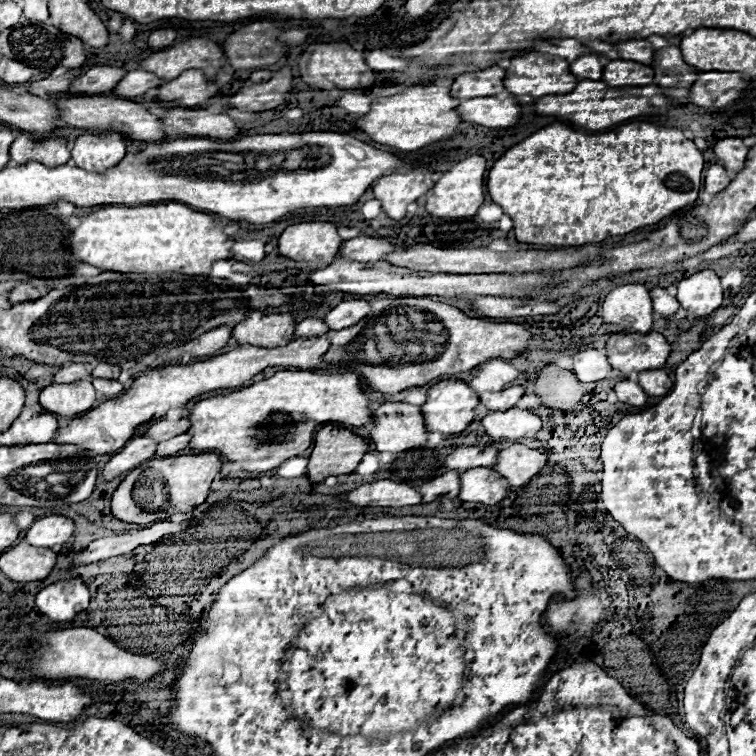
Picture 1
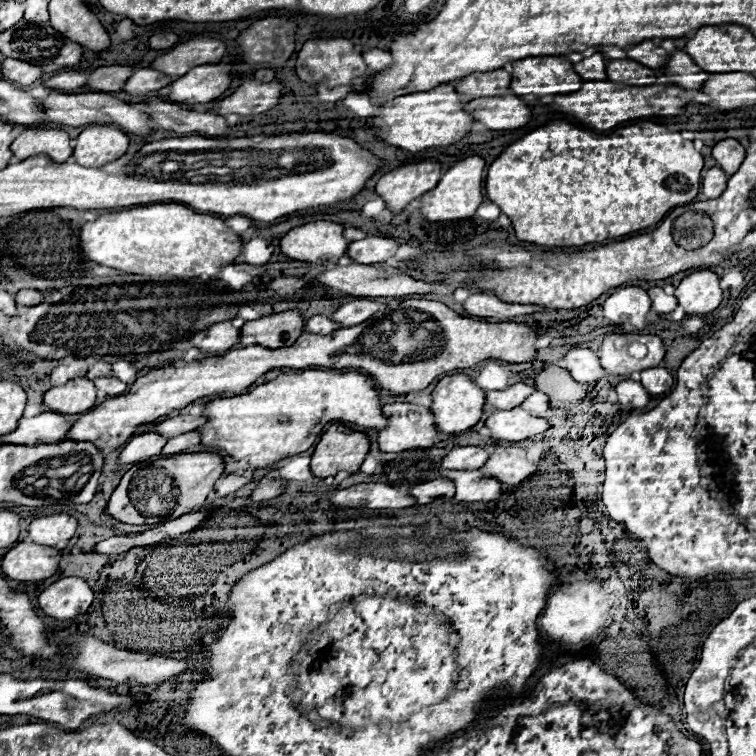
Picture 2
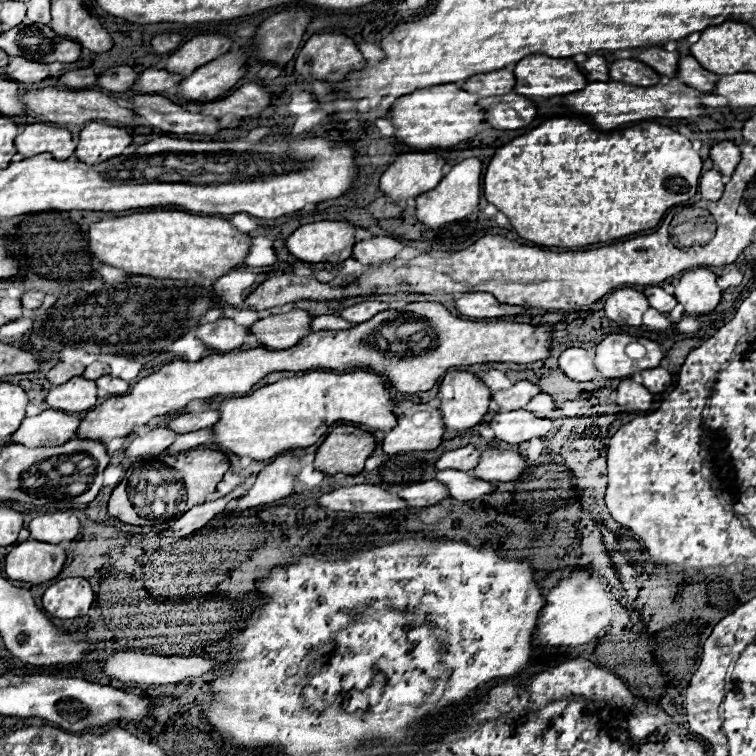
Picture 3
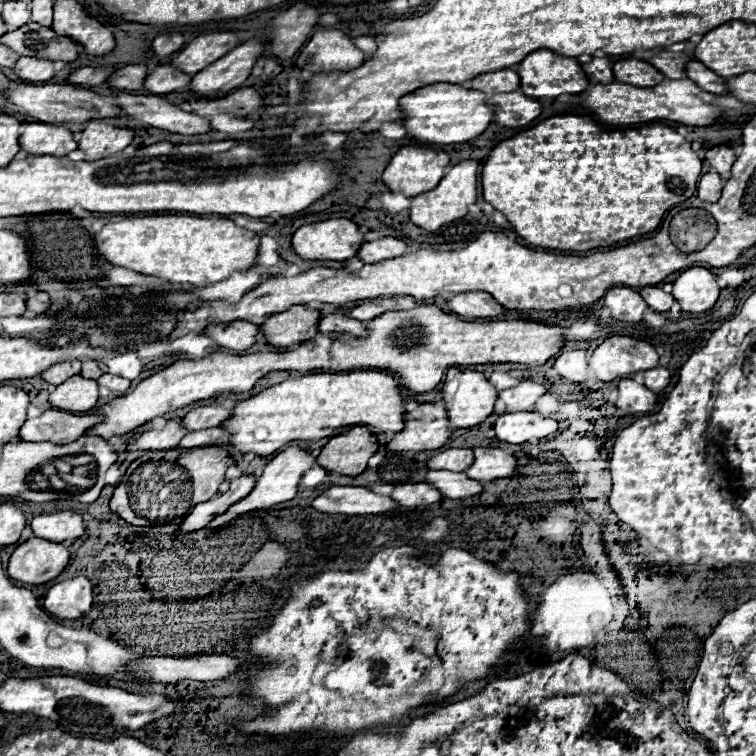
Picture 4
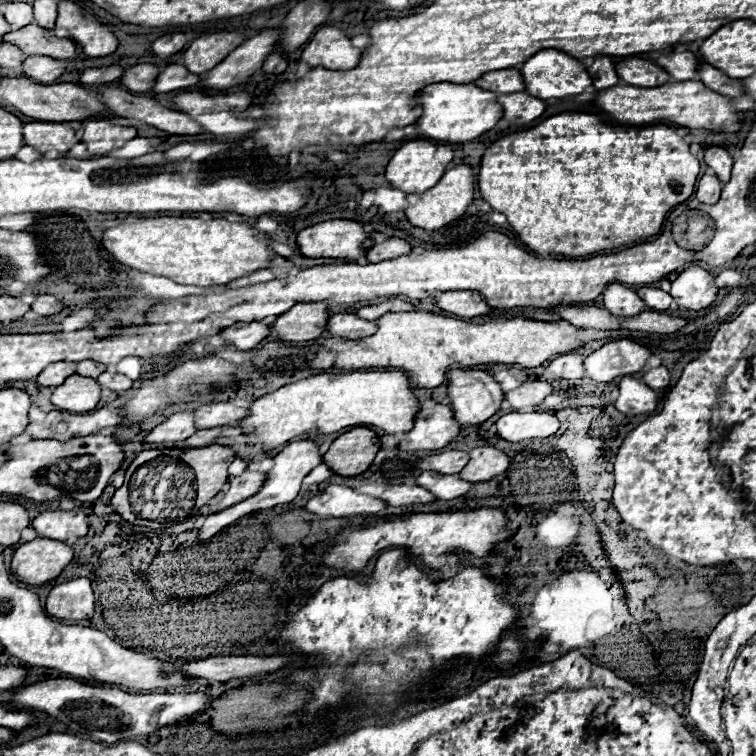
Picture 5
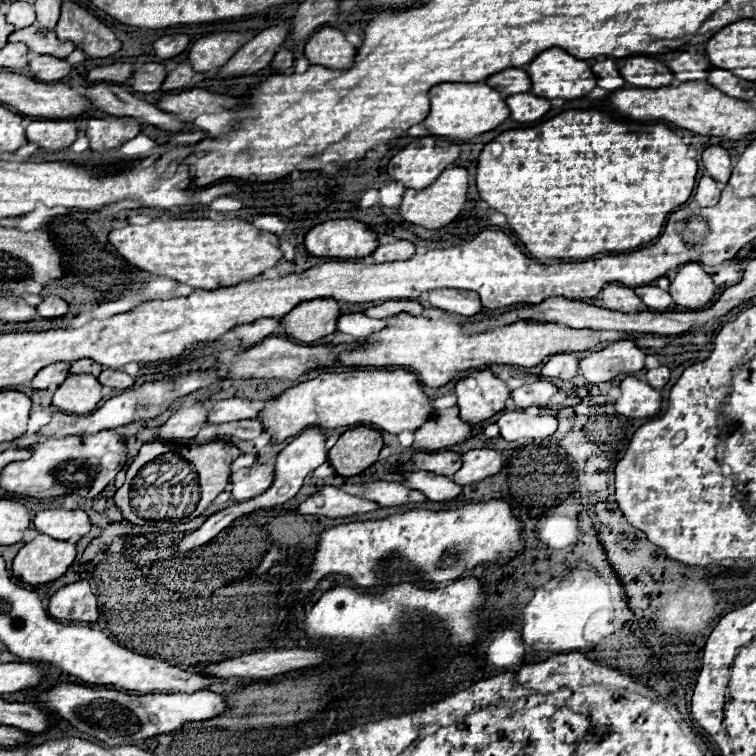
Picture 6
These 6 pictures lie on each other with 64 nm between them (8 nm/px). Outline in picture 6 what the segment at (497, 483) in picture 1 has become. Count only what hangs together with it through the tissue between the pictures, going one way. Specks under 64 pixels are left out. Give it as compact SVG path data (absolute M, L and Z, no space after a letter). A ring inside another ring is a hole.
M414 472L404 478L404 484L412 490L420 490L426 494L428 500L432 502L442 502L456 498L464 486L452 482L448 476L438 476L432 472Z

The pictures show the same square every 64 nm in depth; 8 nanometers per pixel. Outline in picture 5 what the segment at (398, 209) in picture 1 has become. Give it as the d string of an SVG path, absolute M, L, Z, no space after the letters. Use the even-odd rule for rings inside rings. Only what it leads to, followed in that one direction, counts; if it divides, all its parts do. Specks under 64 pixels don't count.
M414 140L404 144L402 148L398 148L392 156L392 160L386 166L386 180L394 186L400 188L406 194L418 194L418 192L426 192L434 186L434 182L438 182L448 166L448 162L452 162L452 148L448 144L442 142L430 142L430 140Z

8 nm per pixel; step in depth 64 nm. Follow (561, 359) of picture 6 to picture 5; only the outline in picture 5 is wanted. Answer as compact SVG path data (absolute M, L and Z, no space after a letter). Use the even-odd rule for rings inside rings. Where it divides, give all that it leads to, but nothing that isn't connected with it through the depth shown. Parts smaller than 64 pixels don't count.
M564 352L548 364L548 376L564 380L580 380L584 376L584 358L586 356L578 352Z

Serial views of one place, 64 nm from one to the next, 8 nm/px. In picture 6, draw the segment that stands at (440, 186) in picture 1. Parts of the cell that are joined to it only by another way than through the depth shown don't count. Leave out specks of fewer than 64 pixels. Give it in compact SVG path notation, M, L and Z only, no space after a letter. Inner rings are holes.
M446 168L432 186L424 190L406 190L402 198L400 214L406 222L434 230L434 228L442 228L448 222L452 222L460 214L466 200L468 200L468 170L466 168Z

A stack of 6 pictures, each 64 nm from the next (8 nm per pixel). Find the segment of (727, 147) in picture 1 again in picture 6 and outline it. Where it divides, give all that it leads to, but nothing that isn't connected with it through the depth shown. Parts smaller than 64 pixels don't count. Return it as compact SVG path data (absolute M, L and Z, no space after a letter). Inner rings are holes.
M710 146L702 152L702 162L708 170L708 174L718 182L718 184L726 184L730 174L732 174L732 164L730 164L730 154L728 150L720 148L720 146Z

